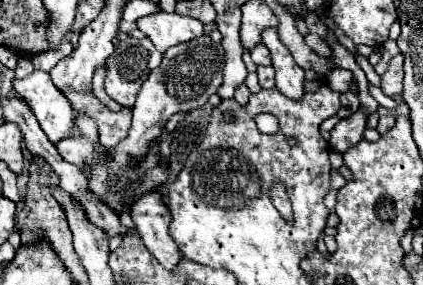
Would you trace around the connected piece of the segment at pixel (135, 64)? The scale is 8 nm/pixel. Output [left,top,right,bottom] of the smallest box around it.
[105,39,163,107]

